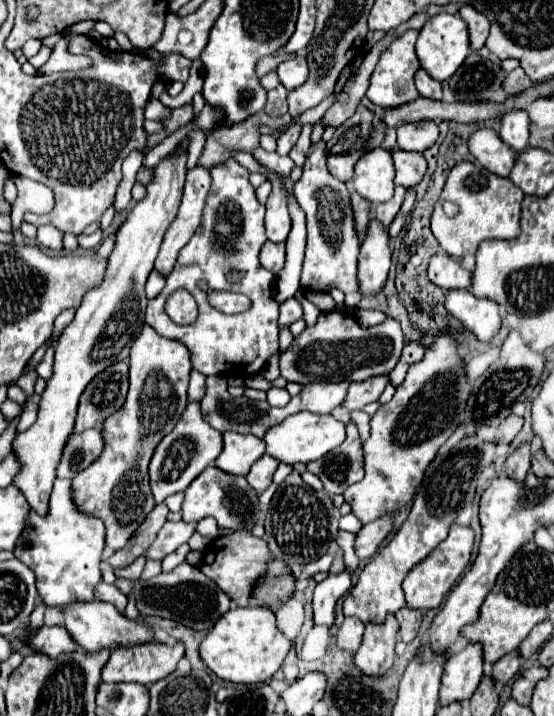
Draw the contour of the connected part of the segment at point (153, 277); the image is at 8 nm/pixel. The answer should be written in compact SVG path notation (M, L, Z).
M153 271L147 279L147 299L155 299L155 295L159 295L163 287L165 287L165 277L161 277L157 271Z

